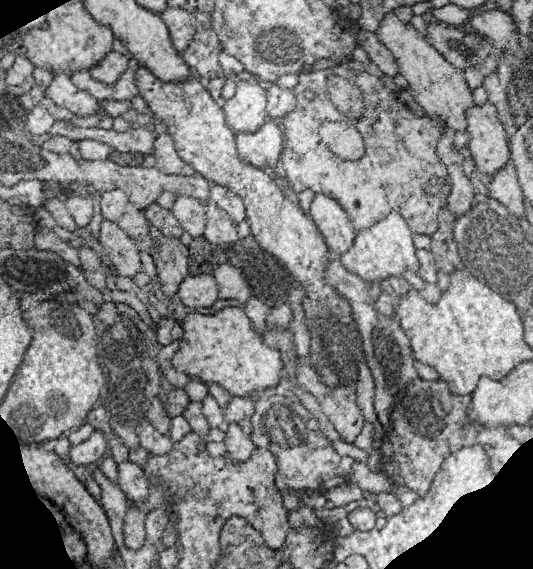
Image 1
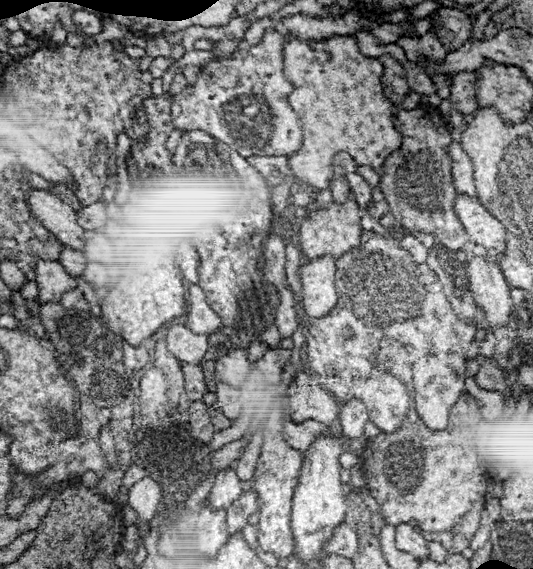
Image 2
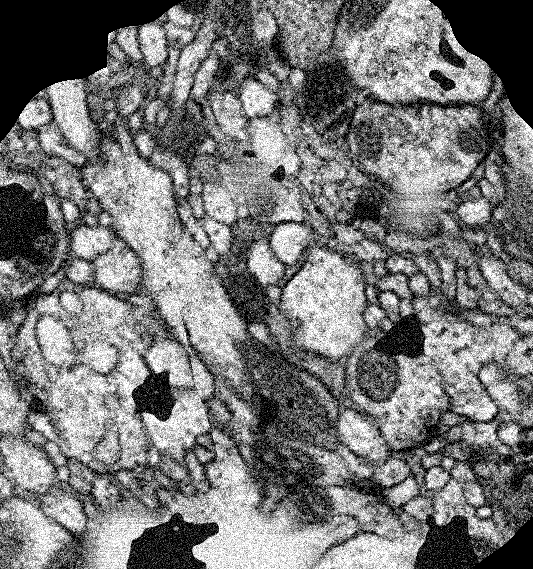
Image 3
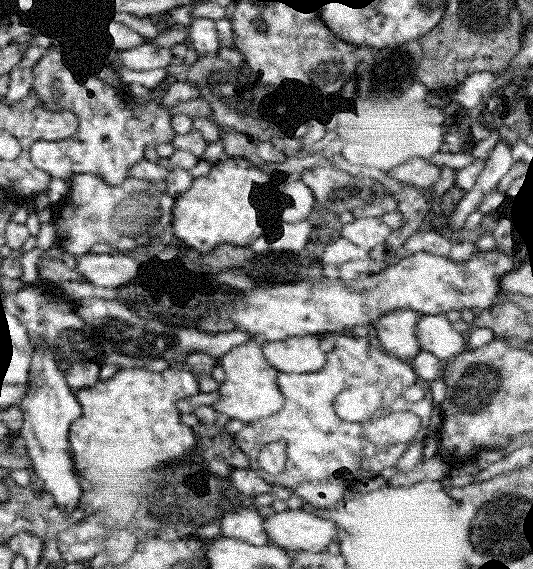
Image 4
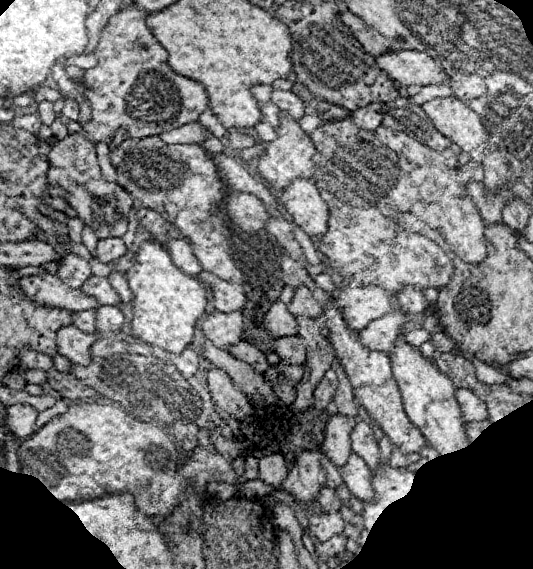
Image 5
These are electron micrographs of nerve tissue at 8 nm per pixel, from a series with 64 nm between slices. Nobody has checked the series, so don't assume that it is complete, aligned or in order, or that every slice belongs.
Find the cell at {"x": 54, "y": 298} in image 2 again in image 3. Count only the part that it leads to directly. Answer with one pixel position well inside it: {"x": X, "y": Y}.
{"x": 448, "y": 268}

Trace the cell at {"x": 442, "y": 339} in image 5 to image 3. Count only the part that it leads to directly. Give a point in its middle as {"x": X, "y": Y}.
{"x": 70, "y": 212}

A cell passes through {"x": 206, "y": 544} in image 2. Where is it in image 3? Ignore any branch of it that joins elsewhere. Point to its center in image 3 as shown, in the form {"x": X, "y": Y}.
{"x": 154, "y": 52}

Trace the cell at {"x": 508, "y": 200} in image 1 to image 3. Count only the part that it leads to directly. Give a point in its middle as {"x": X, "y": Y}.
{"x": 66, "y": 509}

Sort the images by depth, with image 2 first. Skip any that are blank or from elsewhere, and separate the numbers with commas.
2, 5, 1, 4, 3

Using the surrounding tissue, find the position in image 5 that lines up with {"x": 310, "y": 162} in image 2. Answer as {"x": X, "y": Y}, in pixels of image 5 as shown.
{"x": 228, "y": 104}

